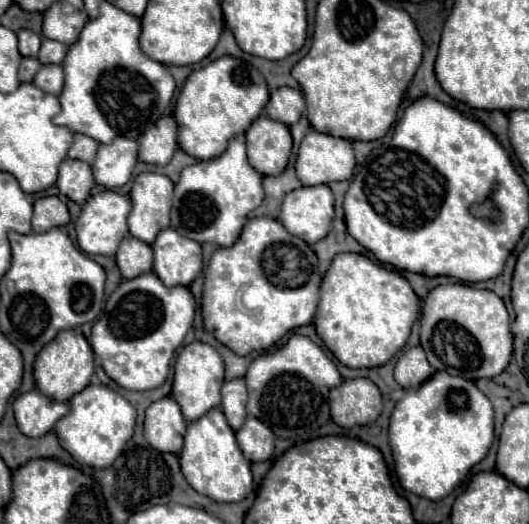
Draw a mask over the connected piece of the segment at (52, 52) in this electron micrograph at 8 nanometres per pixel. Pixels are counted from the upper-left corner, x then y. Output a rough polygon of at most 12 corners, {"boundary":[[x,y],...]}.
{"boundary":[[42,39],[38,61],[62,63],[66,45]]}

